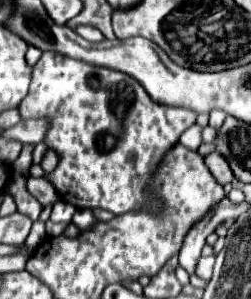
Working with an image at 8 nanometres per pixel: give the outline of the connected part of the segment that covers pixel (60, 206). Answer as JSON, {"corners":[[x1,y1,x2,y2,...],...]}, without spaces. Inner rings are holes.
{"corners":[[56,201,54,207,52,207,52,215,50,215,50,221,54,223,62,223,62,221,72,221,72,215,74,215,76,207,72,207,70,203,66,201]]}

